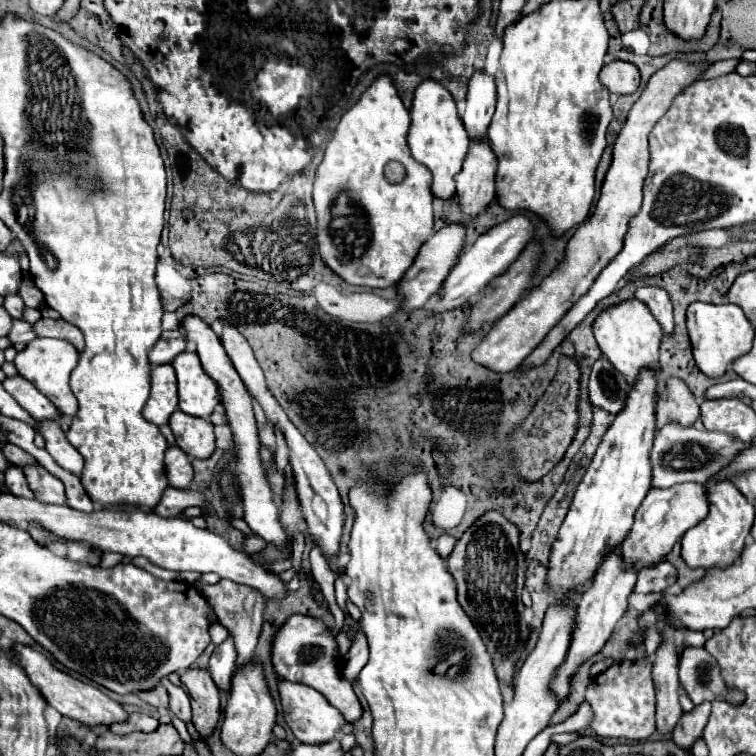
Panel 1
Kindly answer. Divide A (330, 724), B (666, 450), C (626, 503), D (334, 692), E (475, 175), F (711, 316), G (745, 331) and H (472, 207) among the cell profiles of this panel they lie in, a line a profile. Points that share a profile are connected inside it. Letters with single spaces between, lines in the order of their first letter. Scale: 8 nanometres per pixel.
A
B
C
D
E H
F G

